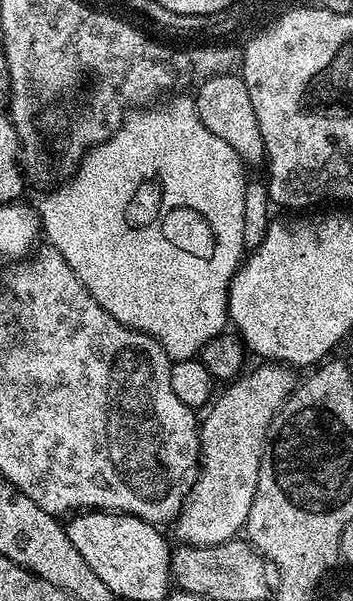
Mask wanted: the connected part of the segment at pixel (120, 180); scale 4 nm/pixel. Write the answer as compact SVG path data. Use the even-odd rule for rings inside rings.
M175 95L168 105L156 104L154 107L139 107L134 111L128 112L127 116L123 119L123 124L120 125L119 130L105 143L95 146L94 149L88 149L86 155L79 163L78 169L74 170L73 176L66 183L60 184L58 187L52 188L51 193L44 199L40 205L37 205L37 212L41 222L41 233L44 238L48 237L50 248L57 250L60 255L65 259L65 263L69 263L69 267L73 267L73 271L77 275L77 279L81 279L81 283L93 295L93 299L97 299L97 303L101 307L105 307L105 311L109 311L109 315L113 315L113 319L117 319L125 327L136 329L142 333L148 333L151 337L156 337L163 349L166 351L168 357L172 362L189 360L191 358L198 358L202 349L210 340L215 336L224 332L229 325L229 306L227 303L227 296L231 294L231 281L235 278L235 272L239 270L239 266L245 257L245 246L243 243L243 232L245 231L245 187L248 183L248 178L243 177L245 166L241 158L237 155L237 151L233 151L233 147L229 147L229 143L225 143L225 139L217 139L217 135L213 135L213 131L209 131L209 127L205 127L205 123L201 123L201 119L195 110L195 102L190 96L179 97L183 95Z

